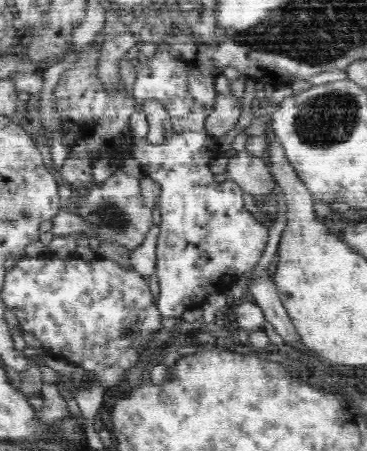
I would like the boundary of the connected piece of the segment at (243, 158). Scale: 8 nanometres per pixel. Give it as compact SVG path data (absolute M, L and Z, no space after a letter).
M246 150L238 151L235 157L229 159L227 174L229 179L242 187L244 193L252 194L256 201L269 201L269 194L278 187L267 159L251 155Z

